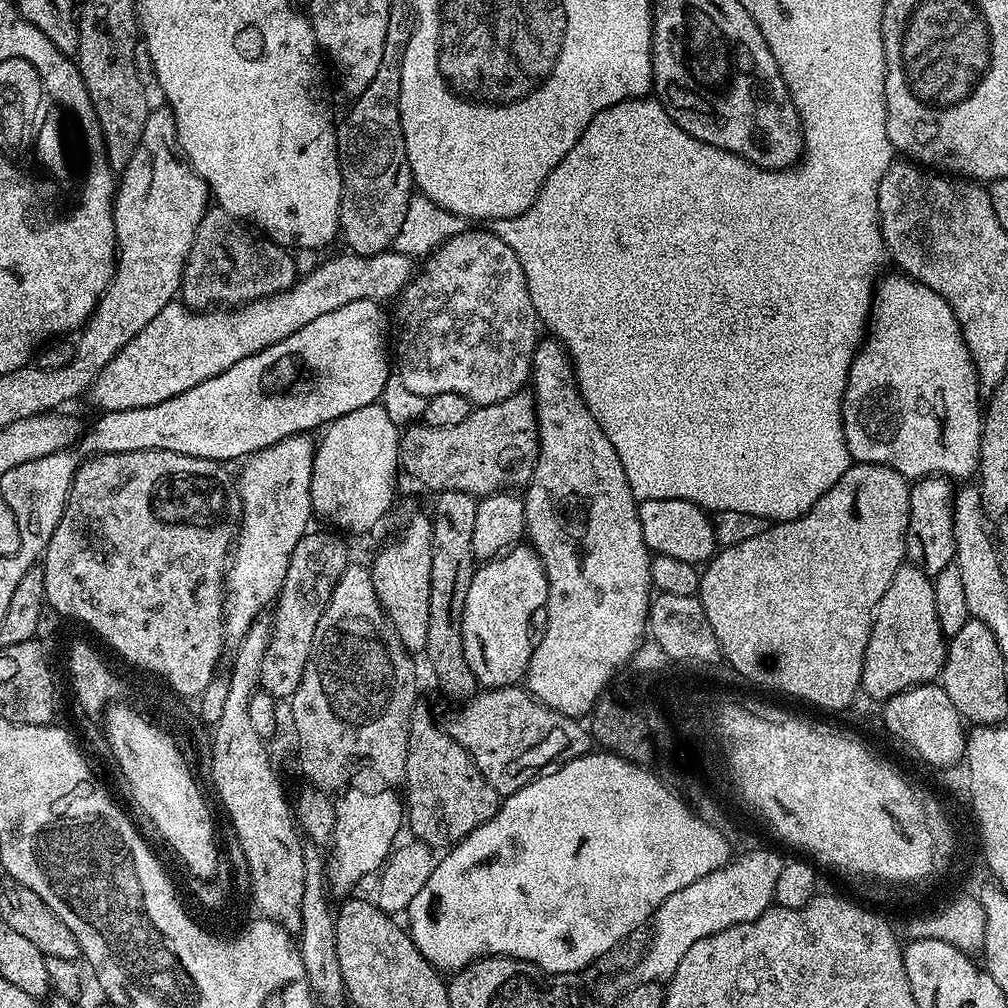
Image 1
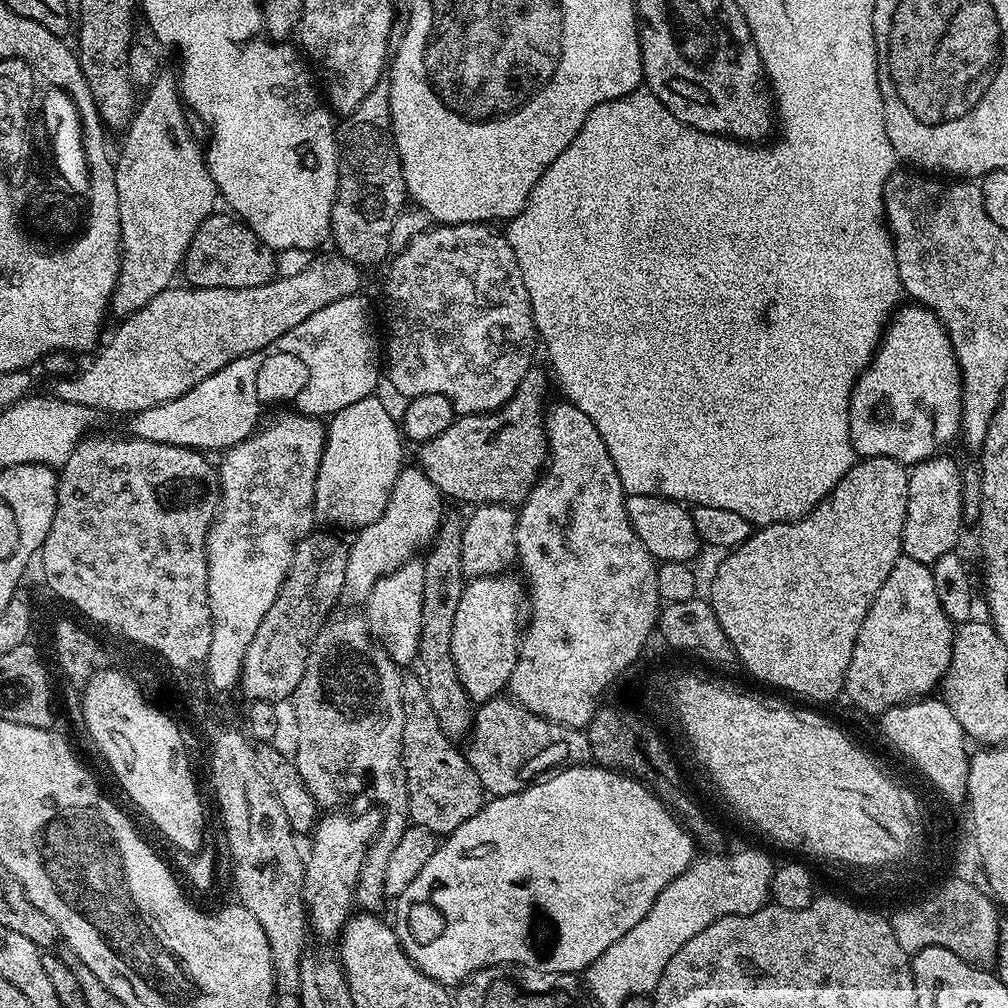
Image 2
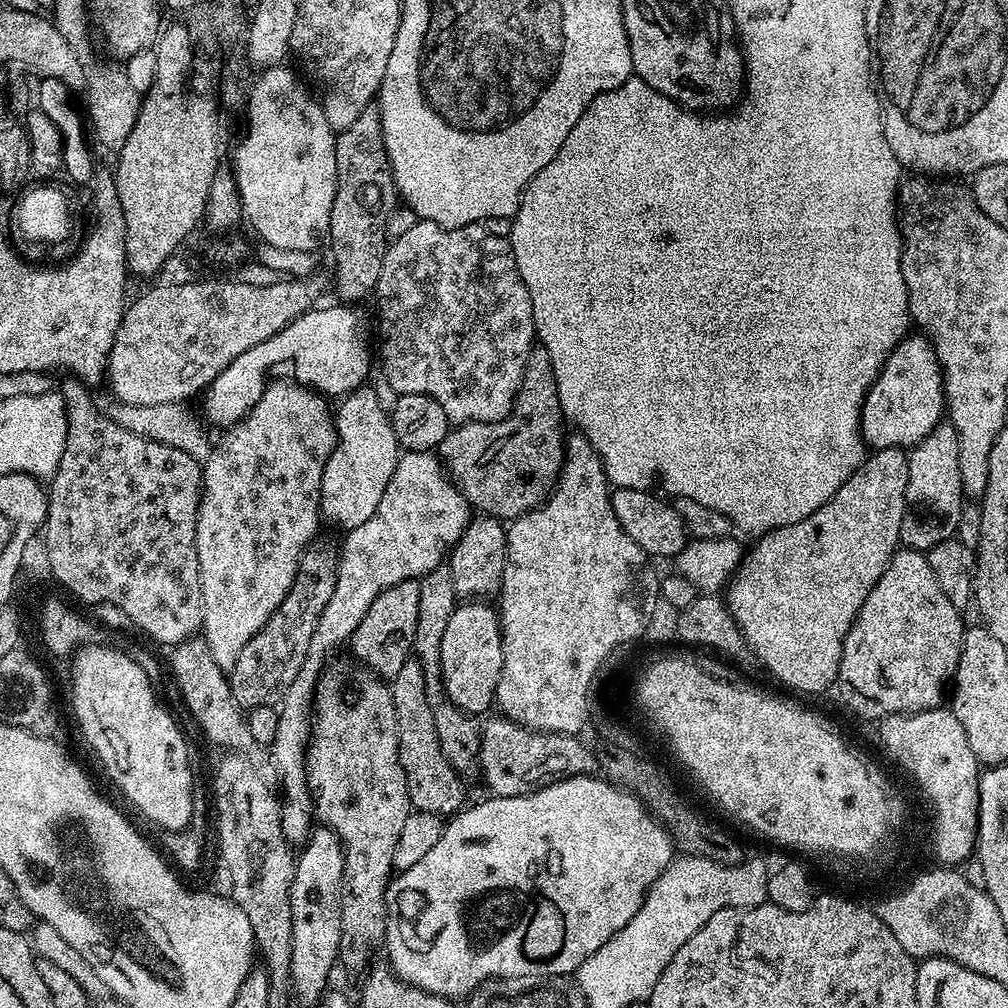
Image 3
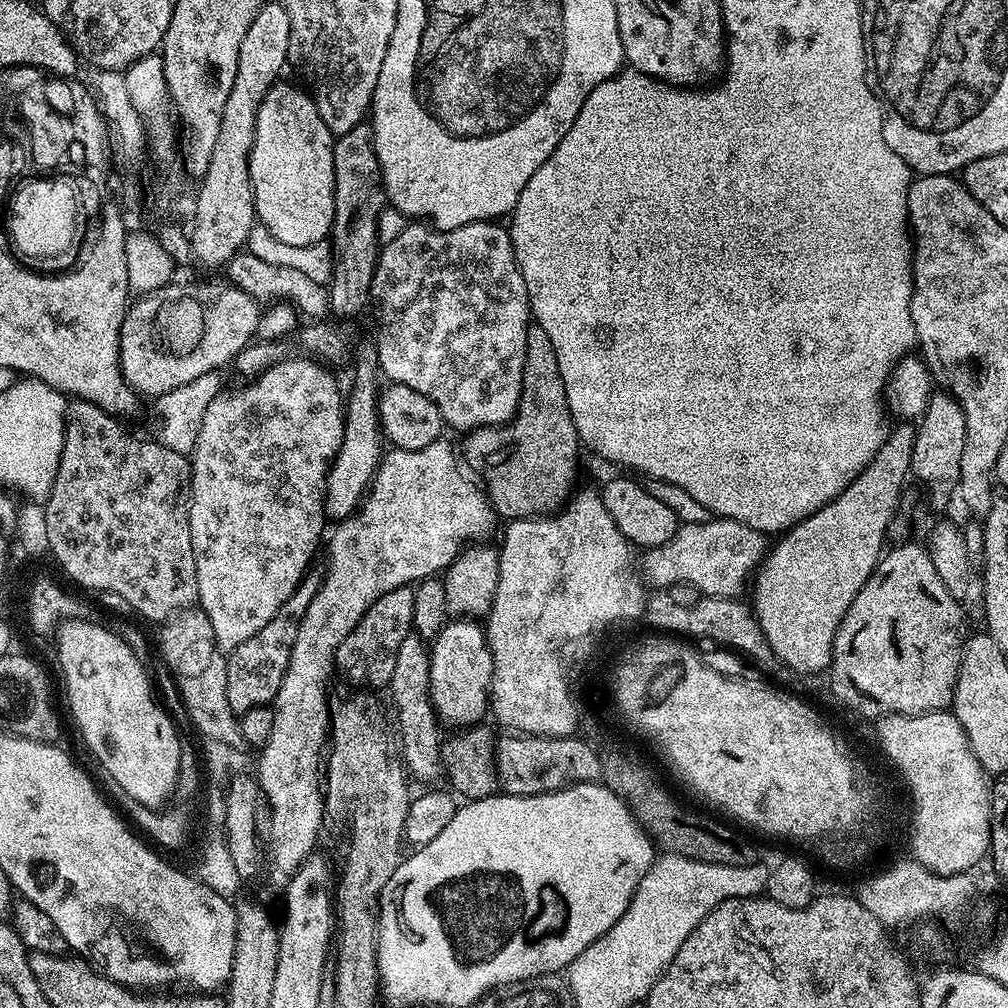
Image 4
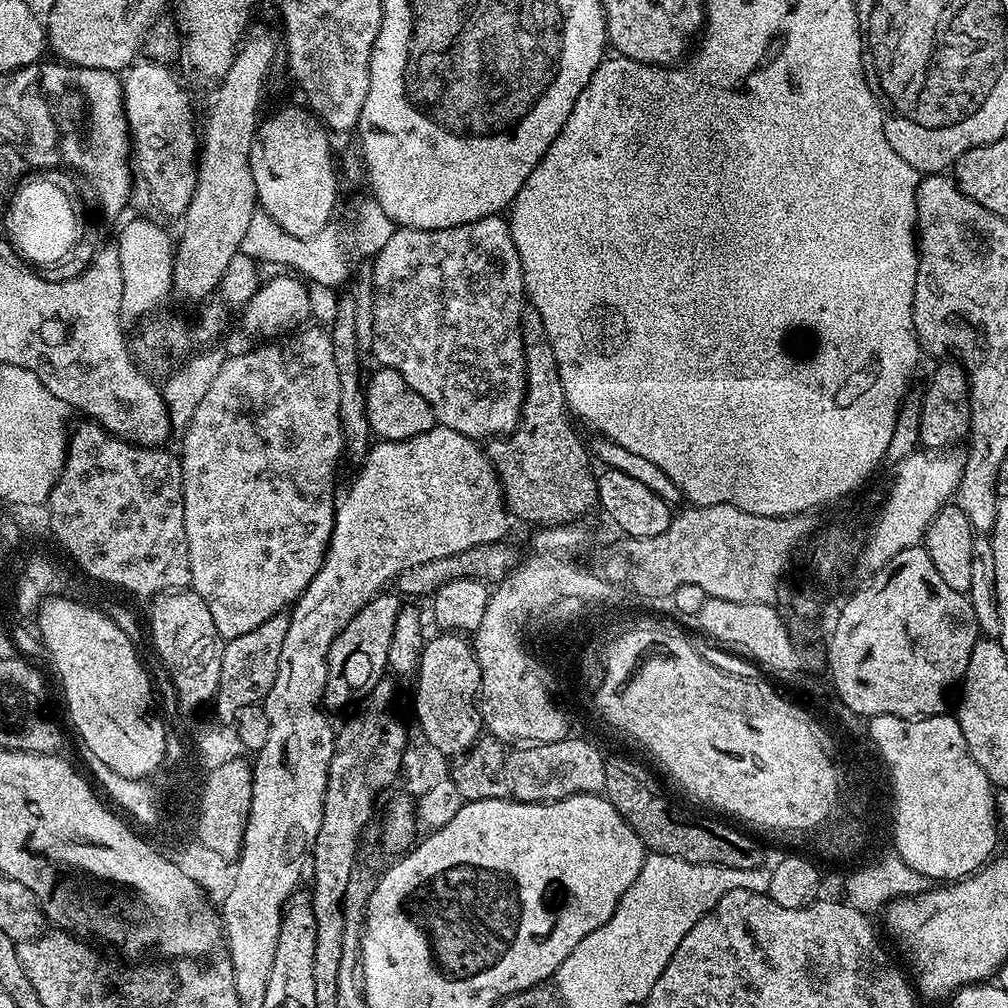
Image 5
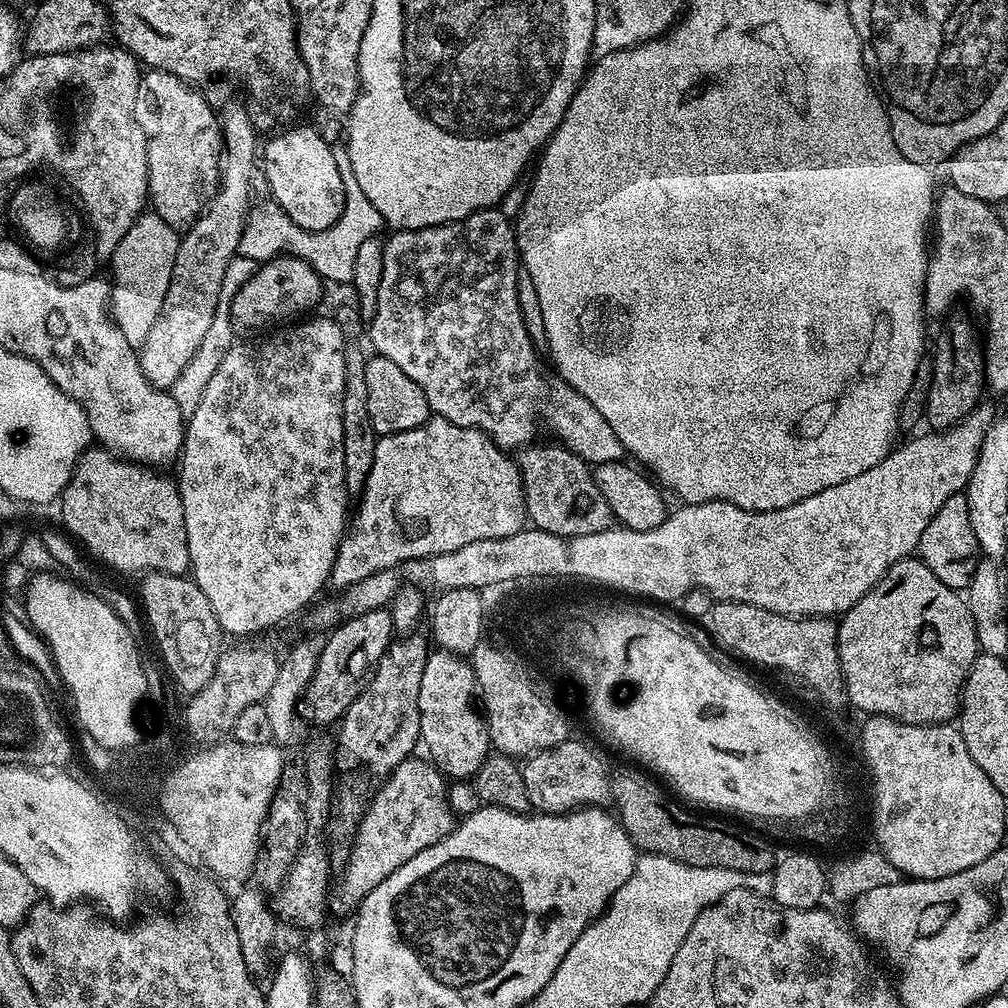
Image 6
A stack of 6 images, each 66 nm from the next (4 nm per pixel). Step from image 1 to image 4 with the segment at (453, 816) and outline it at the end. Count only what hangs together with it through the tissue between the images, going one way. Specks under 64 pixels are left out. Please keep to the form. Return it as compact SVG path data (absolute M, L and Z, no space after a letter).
M409 634L402 640L394 662L394 671L388 691L396 710L396 724L402 746L402 763L413 781L421 780L424 786L435 785L442 776L440 745L442 735L438 730L440 720L429 698L429 649L420 636Z

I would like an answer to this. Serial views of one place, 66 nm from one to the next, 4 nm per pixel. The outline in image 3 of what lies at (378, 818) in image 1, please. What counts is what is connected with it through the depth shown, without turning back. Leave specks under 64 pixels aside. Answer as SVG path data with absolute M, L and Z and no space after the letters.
M316 826L303 845L304 853L295 857L296 869L290 888L290 908L293 914L293 946L290 954L292 963L292 992L304 1004L319 1005L321 996L329 987L328 975L338 964L342 942L342 894L344 893L344 846L340 837L329 828Z

